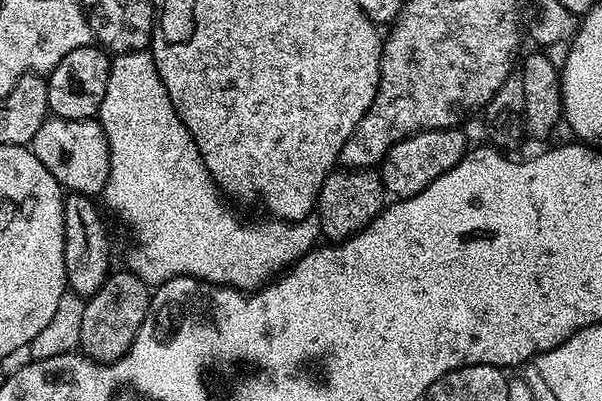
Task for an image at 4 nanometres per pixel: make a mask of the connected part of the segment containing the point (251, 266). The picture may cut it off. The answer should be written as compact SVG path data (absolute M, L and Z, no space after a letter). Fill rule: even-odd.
M151 50L131 51L112 59L110 81L106 85L106 97L102 97L98 122L110 145L110 177L106 177L102 199L136 238L136 248L129 253L126 267L143 283L159 285L174 277L189 275L201 283L217 283L251 293L295 267L302 256L321 242L320 218L315 213L302 217L297 223L271 217L251 223L248 219L239 219L224 204L225 196L206 169L202 153L198 153L198 145L194 145L194 137L190 137L186 125L182 125L166 93L166 85L162 85L162 77L158 77Z

